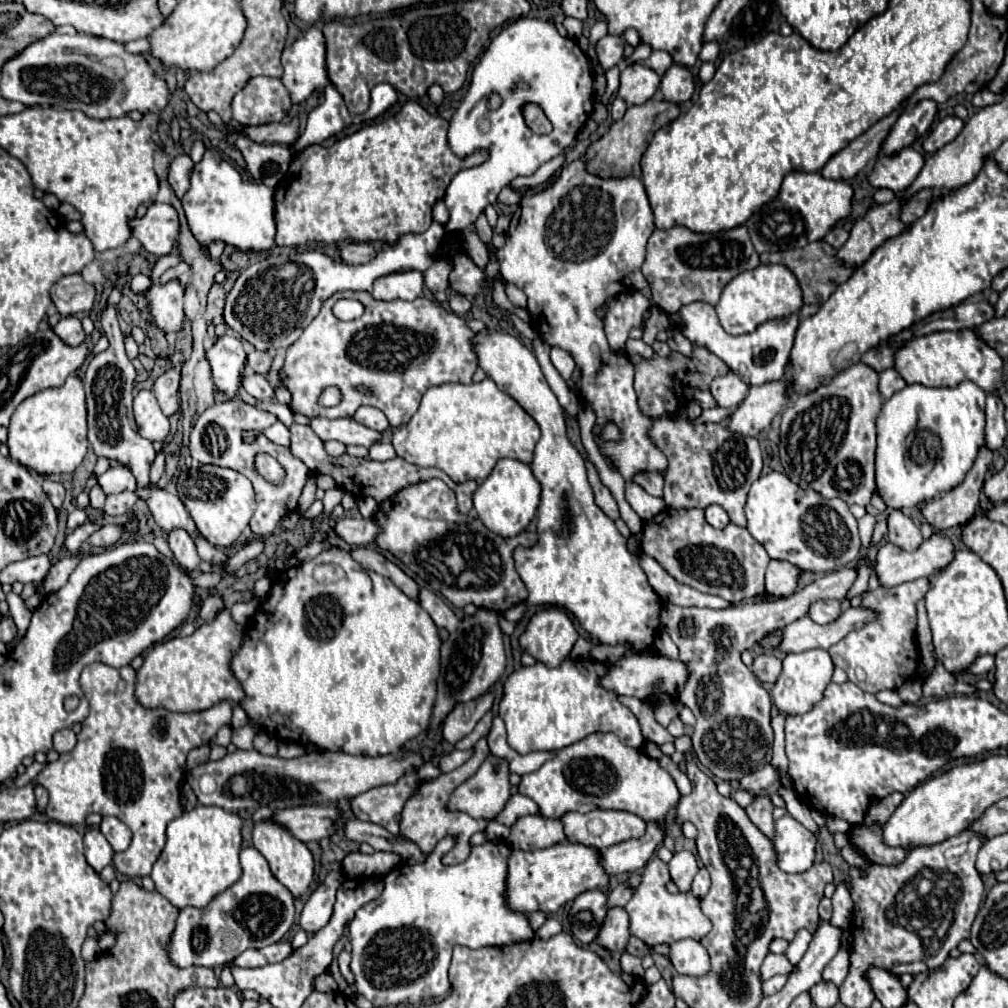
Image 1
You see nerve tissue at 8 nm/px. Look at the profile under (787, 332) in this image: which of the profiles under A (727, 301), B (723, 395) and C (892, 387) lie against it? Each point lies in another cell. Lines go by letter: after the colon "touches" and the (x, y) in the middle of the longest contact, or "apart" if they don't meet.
A: touches (747, 332)
B: touches (740, 378)
C: apart

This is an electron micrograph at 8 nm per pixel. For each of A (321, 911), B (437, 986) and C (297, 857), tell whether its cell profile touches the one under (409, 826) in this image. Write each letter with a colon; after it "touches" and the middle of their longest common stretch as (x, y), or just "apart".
A: apart
B: touches (458, 863)
C: apart

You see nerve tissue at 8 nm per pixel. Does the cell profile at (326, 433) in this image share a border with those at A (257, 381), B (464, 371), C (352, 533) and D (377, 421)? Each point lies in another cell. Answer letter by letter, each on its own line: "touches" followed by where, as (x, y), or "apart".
A: apart
B: touches (330, 418)
C: apart
D: touches (366, 426)

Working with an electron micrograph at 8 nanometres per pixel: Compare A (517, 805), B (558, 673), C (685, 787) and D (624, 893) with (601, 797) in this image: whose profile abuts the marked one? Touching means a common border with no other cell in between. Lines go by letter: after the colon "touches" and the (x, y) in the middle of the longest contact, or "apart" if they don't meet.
A: touches (531, 799)
B: touches (602, 732)
C: touches (670, 775)
D: apart

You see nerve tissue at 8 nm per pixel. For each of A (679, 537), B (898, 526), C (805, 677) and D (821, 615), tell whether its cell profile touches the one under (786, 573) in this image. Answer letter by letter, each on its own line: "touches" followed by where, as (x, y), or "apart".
A: touches (764, 577)
B: apart
C: apart
D: apart

